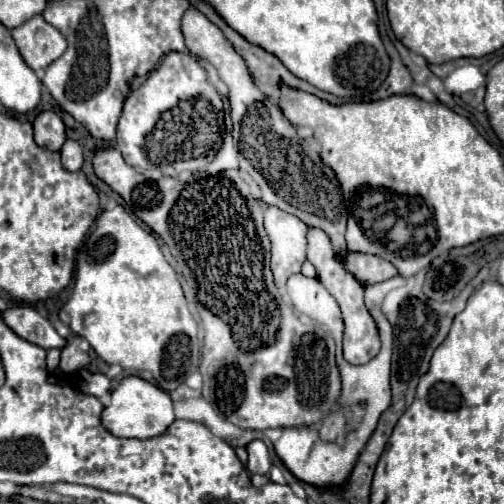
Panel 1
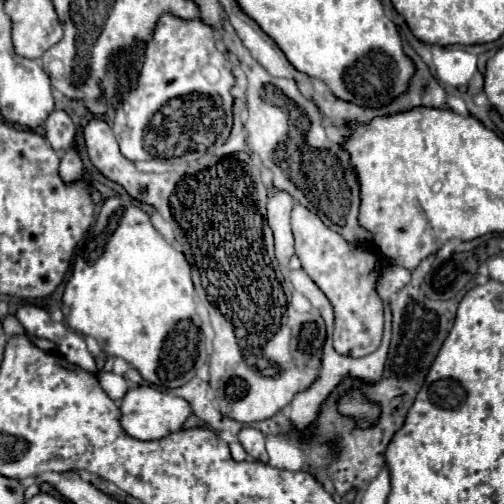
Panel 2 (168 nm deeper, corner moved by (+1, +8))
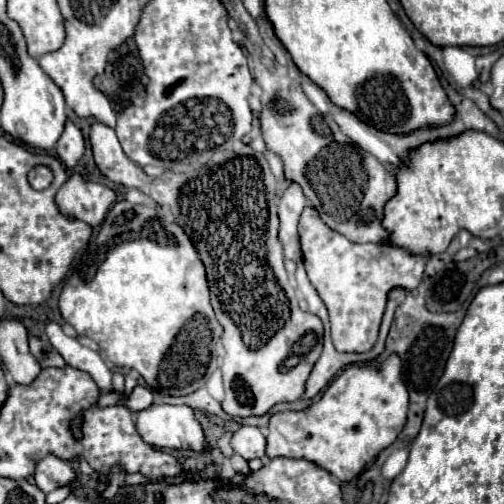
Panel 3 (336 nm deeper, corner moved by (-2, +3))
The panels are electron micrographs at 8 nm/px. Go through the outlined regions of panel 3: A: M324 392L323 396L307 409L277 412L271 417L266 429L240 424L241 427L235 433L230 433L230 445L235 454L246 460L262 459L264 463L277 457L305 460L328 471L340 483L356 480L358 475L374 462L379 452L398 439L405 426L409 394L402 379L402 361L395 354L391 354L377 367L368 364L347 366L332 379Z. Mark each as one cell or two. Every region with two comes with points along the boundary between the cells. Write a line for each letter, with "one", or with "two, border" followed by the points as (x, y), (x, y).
A: two, border (265, 429), (265, 457), (267, 459)

